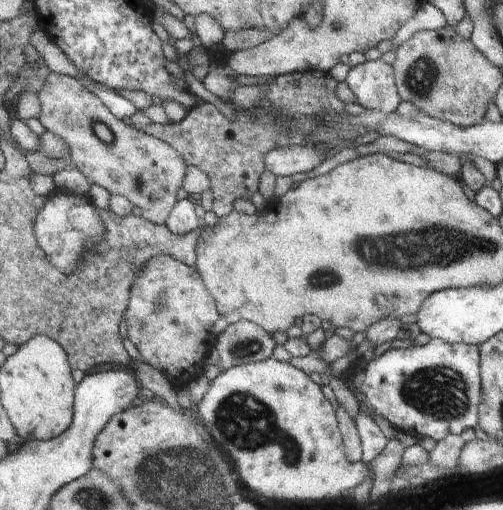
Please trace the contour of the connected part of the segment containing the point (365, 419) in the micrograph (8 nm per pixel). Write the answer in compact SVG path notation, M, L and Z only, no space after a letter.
M361 410L355 421L362 440L363 462L369 465L375 457L379 457L383 453L389 439L385 437L381 427L375 423L367 411Z

